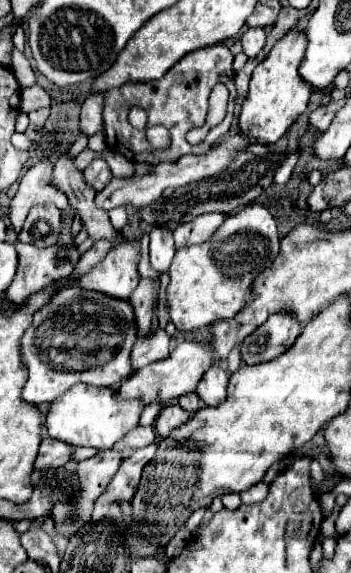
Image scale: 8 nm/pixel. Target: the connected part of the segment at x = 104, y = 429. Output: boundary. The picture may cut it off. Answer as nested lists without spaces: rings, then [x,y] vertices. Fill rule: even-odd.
[[[75,384],[59,400],[51,402],[45,416],[47,434],[55,440],[63,440],[71,446],[93,446],[111,448],[129,430],[139,424],[143,404],[139,400],[119,400],[111,388],[95,388],[87,384]]]

